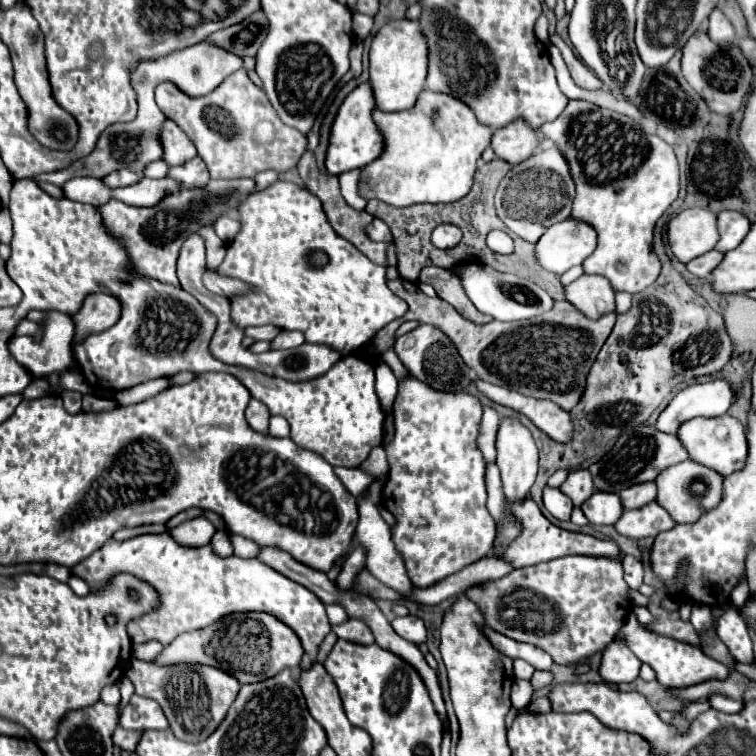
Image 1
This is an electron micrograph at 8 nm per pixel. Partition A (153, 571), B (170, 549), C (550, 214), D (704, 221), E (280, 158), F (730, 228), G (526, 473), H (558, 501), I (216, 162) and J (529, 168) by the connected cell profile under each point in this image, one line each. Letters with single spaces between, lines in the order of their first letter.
A B
C J
D
E I
F
G
H

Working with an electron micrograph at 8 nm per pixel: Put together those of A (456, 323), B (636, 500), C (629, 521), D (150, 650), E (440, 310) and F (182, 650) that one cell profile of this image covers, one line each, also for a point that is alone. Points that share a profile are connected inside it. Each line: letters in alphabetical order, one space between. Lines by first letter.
A E
B
C
D
F

